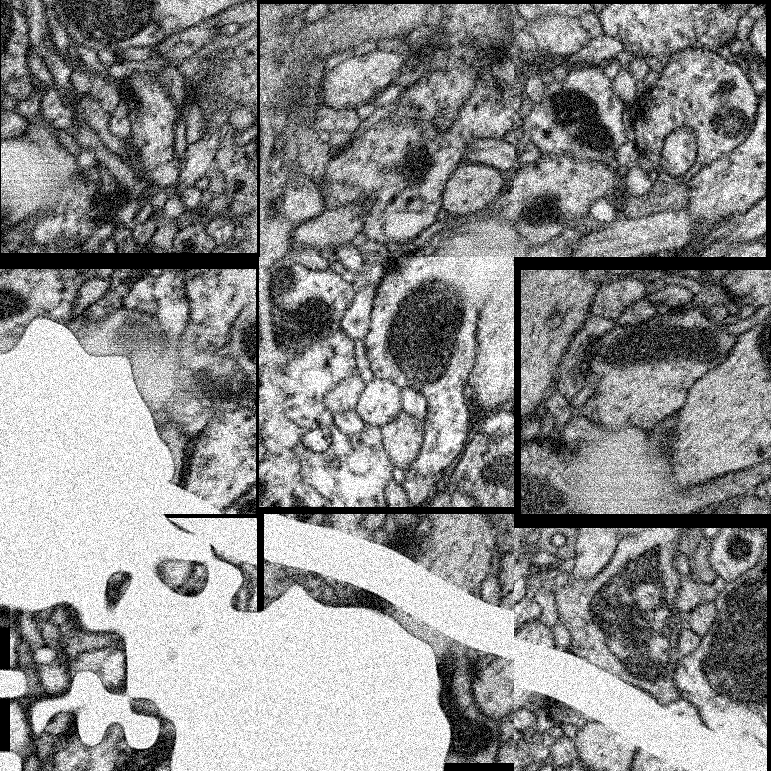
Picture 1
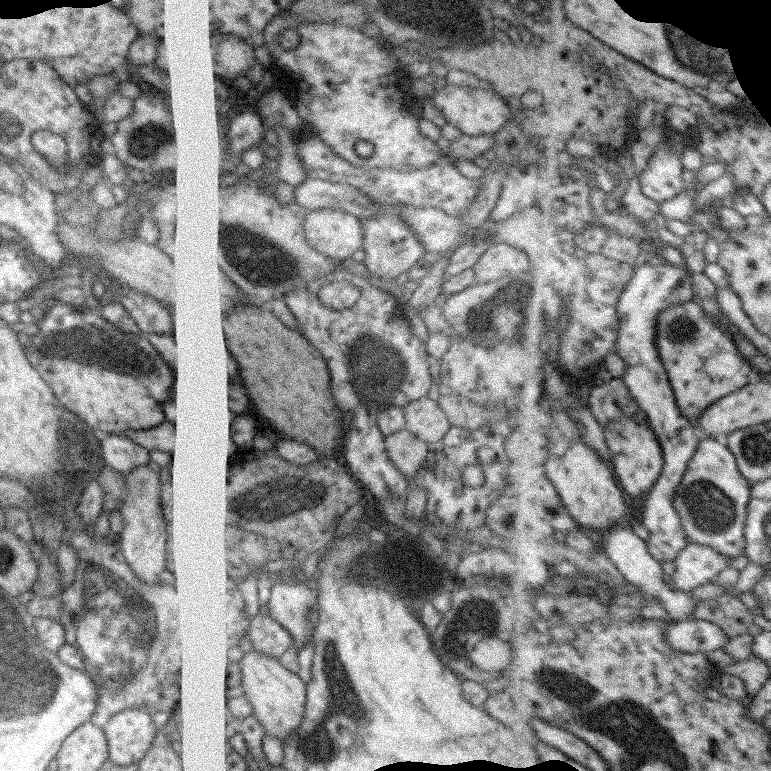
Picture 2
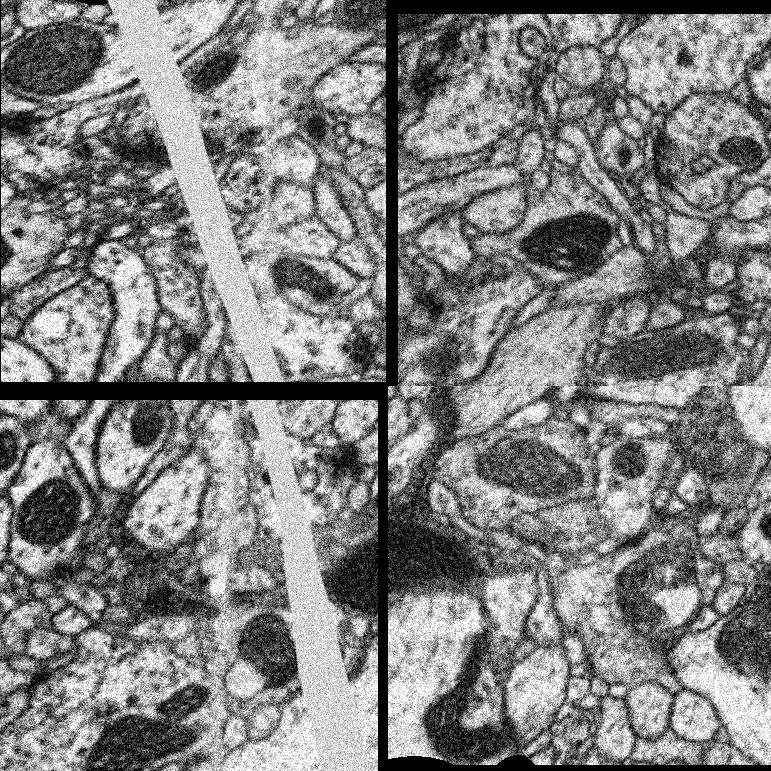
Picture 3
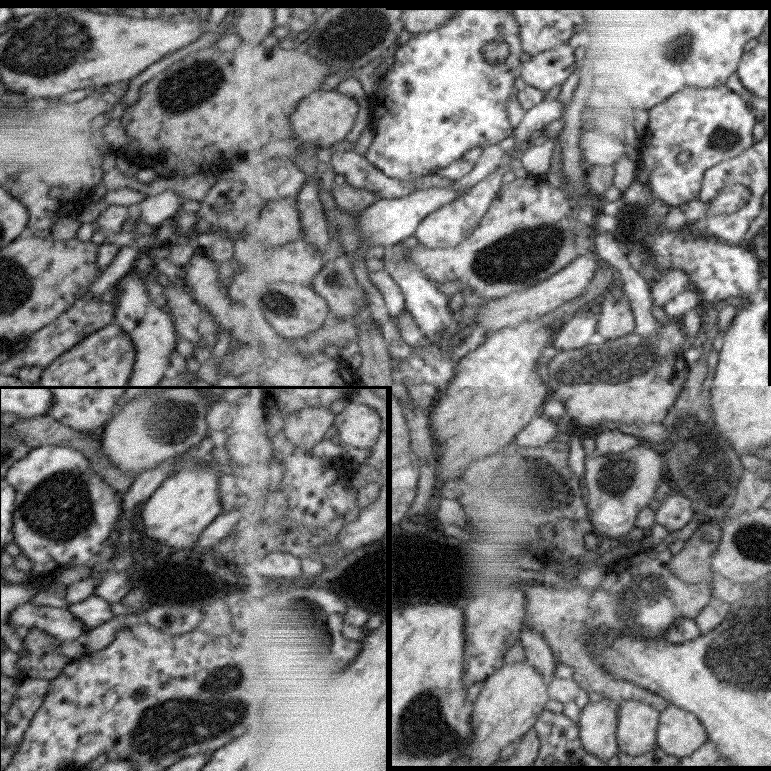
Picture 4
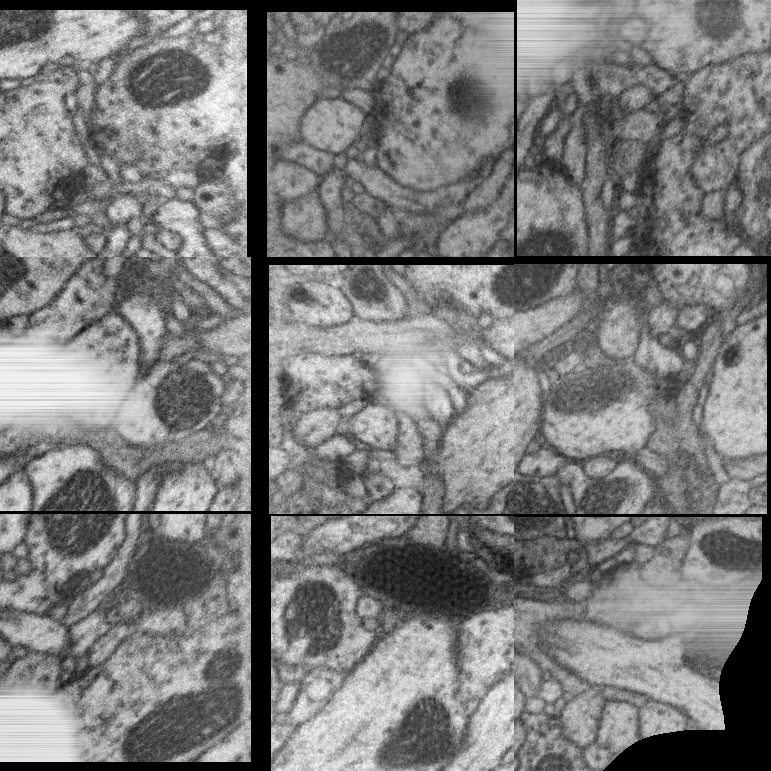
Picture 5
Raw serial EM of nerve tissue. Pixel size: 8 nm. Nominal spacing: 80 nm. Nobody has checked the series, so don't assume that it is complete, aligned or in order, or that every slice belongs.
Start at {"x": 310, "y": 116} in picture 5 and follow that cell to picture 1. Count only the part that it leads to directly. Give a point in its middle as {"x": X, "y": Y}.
{"x": 348, "y": 85}

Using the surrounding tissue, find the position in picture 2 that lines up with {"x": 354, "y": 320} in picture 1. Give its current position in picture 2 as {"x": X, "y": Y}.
{"x": 440, "y": 341}

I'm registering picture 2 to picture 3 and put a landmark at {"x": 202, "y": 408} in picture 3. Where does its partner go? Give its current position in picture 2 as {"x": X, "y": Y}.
{"x": 558, "y": 406}

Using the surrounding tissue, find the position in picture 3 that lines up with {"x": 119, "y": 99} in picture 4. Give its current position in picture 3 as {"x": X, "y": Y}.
{"x": 111, "y": 104}

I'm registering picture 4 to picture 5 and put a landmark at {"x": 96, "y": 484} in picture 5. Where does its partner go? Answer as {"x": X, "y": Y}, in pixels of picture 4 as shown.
{"x": 80, "y": 485}

